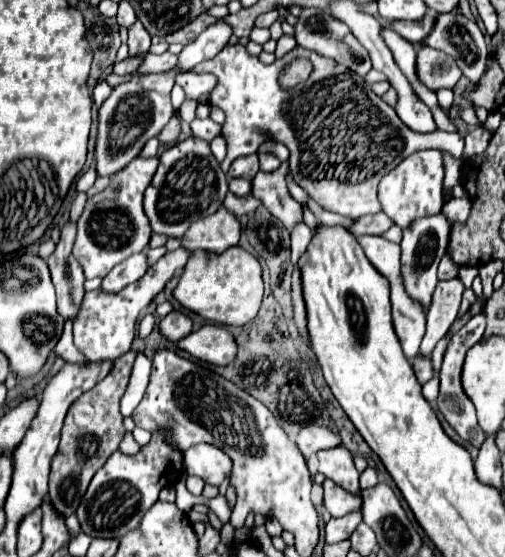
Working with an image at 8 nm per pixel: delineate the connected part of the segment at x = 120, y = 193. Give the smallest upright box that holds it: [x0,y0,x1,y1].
[74,156,158,278]

